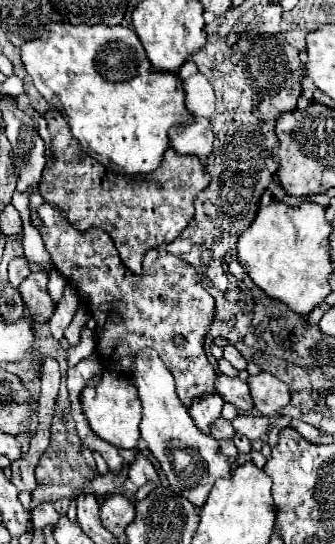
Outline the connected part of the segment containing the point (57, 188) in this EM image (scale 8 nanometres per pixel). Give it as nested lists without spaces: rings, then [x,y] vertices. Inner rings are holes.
[[[58,112],[46,114],[52,136],[52,162],[46,164],[40,182],[40,194],[56,206],[68,222],[78,230],[102,228],[110,234],[122,264],[134,272],[142,272],[142,258],[150,248],[170,244],[194,218],[194,198],[210,184],[210,174],[196,156],[180,156],[172,150],[156,168],[156,178],[136,180],[110,176],[108,170],[90,158],[80,142],[70,134],[68,122]]]

